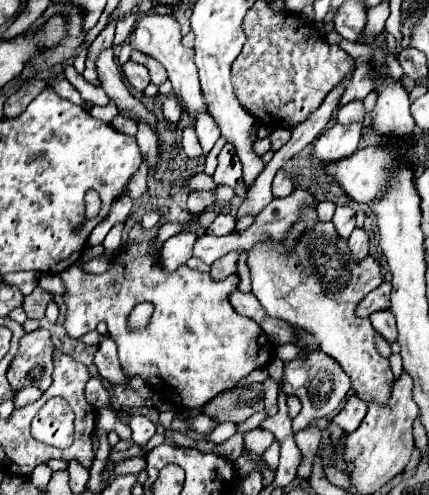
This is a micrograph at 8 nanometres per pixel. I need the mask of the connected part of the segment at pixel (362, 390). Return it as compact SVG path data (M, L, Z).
M319 222L311 232L307 232L291 256L269 246L271 242L257 244L247 258L247 266L253 276L253 294L265 312L309 332L319 350L341 364L343 372L351 380L351 390L365 404L387 404L395 380L389 360L379 356L373 344L375 330L369 318L355 316L359 302L383 282L379 262L367 256L355 264L347 242L339 240L331 222Z

